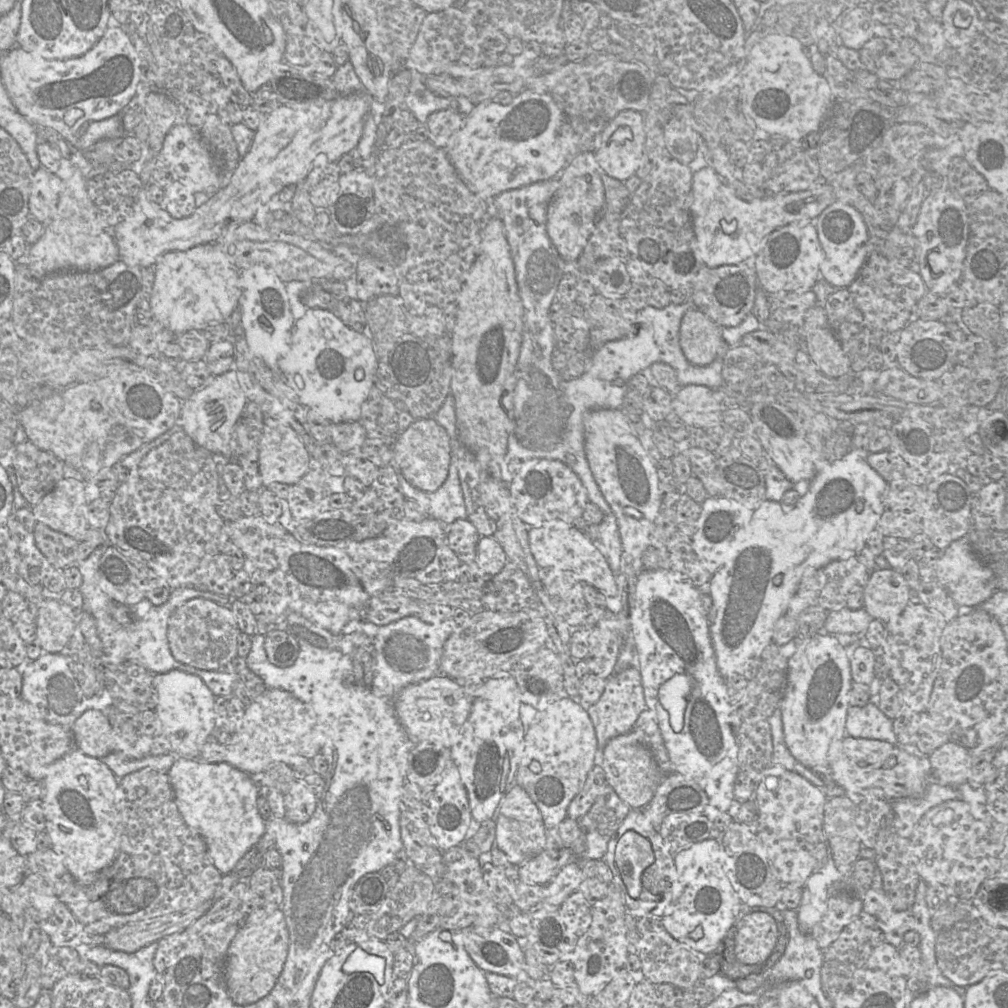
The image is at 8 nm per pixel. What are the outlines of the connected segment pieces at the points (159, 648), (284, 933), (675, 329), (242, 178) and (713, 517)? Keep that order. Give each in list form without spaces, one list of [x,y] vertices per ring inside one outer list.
[[[105,546],[96,548],[78,565],[82,575],[82,584],[79,590],[84,599],[84,610],[88,611],[94,617],[98,636],[102,643],[101,664],[103,665],[103,674],[105,664],[123,664],[128,662],[136,662],[153,674],[162,674],[179,669],[200,677],[215,697],[232,696],[238,674],[234,671],[201,670],[179,663],[171,654],[167,638],[168,621],[171,615],[186,601],[193,598],[204,598],[231,609],[232,597],[221,596],[195,588],[178,588],[171,591],[168,600],[164,604],[152,606],[143,618],[134,618],[131,610],[127,606],[112,600],[99,586],[99,561],[104,550]]]
[[[259,908],[246,915],[226,955],[225,986],[237,1005],[253,1004],[266,997],[280,976],[289,948],[289,931],[280,908]]]
[[[558,177],[504,191],[491,200],[493,213],[504,225],[524,309],[507,454],[521,461],[533,458],[555,459],[571,468],[584,485],[589,501],[603,512],[603,519],[598,525],[598,541],[605,549],[611,570],[616,573],[620,569],[622,543],[616,516],[602,495],[586,458],[584,419],[587,413],[600,408],[622,409],[629,379],[655,362],[663,362],[673,367],[680,386],[696,384],[712,389],[721,387],[723,359],[727,350],[740,344],[745,334],[760,329],[762,325],[750,313],[738,326],[723,327],[724,342],[719,348],[719,355],[708,365],[697,366],[686,359],[679,341],[681,320],[693,307],[690,298],[681,304],[670,303],[663,308],[646,305],[637,311],[635,335],[604,343],[593,352],[590,365],[581,376],[572,380],[562,379],[551,362],[555,335],[549,309],[556,300],[558,285],[569,270],[569,264],[558,253],[546,229],[547,208],[557,188]]]
[[[366,92],[341,95],[315,105],[278,105],[255,131],[249,150],[240,158],[237,167],[224,185],[186,218],[175,219],[162,206],[150,202],[147,199],[147,187],[142,186],[134,198],[132,213],[126,218],[121,218],[114,227],[119,259],[129,266],[154,266],[166,252],[185,251],[201,244],[216,243],[237,225],[252,222],[257,211],[280,190],[290,184],[302,182],[306,178],[318,154],[324,153],[329,162],[336,162],[344,154],[354,152],[370,109],[371,97]]]
[[[850,450],[839,460],[819,465],[819,468],[812,478],[806,483],[806,491],[801,494],[797,504],[793,508],[782,506],[781,502],[764,498],[759,505],[754,507],[736,503],[723,497],[708,496],[701,503],[701,514],[696,521],[696,531],[692,535],[695,554],[700,564],[711,573],[709,581],[711,609],[709,613],[709,629],[712,645],[715,652],[716,664],[719,673],[726,678],[732,675],[743,675],[749,666],[758,658],[762,650],[772,642],[773,629],[778,619],[786,611],[789,602],[797,590],[800,580],[810,570],[824,566],[825,564],[841,559],[855,557],[858,552],[866,546],[869,535],[877,528],[878,521],[884,510],[884,501],[887,495],[888,483],[861,457],[856,450]]]

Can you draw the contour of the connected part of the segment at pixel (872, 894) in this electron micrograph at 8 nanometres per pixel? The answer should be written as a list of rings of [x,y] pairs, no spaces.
[[[875,866],[874,876],[872,880],[872,884],[869,890],[863,895],[863,915],[866,917],[867,925],[877,926],[879,927],[885,936],[885,942],[891,944],[892,946],[898,948],[903,942],[903,936],[908,931],[915,931],[920,936],[920,942],[918,944],[918,948],[920,950],[923,964],[925,966],[925,989],[921,991],[917,996],[920,996],[926,993],[929,989],[936,986],[944,986],[948,988],[952,988],[955,990],[960,996],[964,998],[966,987],[960,987],[953,984],[949,979],[947,979],[939,969],[936,961],[936,935],[937,933],[933,930],[931,926],[931,917],[932,911],[929,909],[926,903],[926,890],[928,884],[925,881],[919,881],[916,890],[915,901],[913,905],[904,911],[896,911],[889,897],[886,895],[883,889],[882,875],[878,867]]]

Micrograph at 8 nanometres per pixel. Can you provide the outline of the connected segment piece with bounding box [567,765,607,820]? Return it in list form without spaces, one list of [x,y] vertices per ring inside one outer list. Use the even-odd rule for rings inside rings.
[[[594,765],[588,773],[581,790],[570,802],[567,809],[567,816],[579,820],[591,808],[606,784],[602,767]]]

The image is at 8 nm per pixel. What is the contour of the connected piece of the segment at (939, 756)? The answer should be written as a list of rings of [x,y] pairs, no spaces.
[[[947,742],[928,756],[934,781],[960,787],[970,777],[970,751],[956,742]]]

